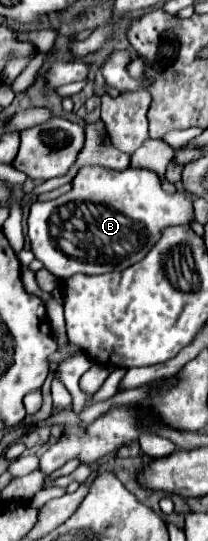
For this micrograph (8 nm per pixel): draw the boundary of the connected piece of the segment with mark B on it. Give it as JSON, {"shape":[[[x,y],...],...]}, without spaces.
{"shape":[[[128,167],[124,171],[112,171],[112,169],[80,169],[78,175],[72,179],[72,189],[64,195],[60,195],[54,201],[34,201],[30,205],[28,215],[28,239],[32,245],[34,257],[58,279],[66,279],[74,273],[110,273],[116,269],[126,269],[134,261],[140,261],[146,257],[148,249],[156,243],[156,237],[160,237],[160,229],[168,225],[188,225],[192,219],[192,199],[186,191],[176,191],[174,195],[168,195],[160,179],[154,171],[148,169],[134,169]]]}

